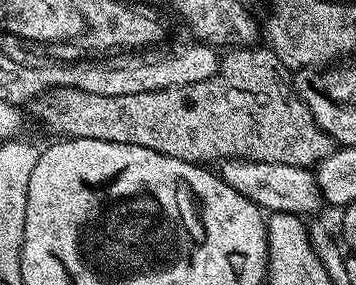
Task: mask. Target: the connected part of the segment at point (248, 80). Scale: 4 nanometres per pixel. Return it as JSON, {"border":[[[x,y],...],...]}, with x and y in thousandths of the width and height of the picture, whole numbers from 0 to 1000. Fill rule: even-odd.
{"border":[[[657,165],[618,214],[618,249],[537,298],[475,298],[466,312],[382,319],[365,333],[258,333],[213,305],[157,305],[98,340],[96,411],[129,453],[177,484],[292,488],[303,502],[360,502],[416,516],[475,551],[548,572],[621,572],[638,558],[890,582],[944,530],[944,498],[876,418],[876,389],[826,312],[817,246],[756,165]]]}

